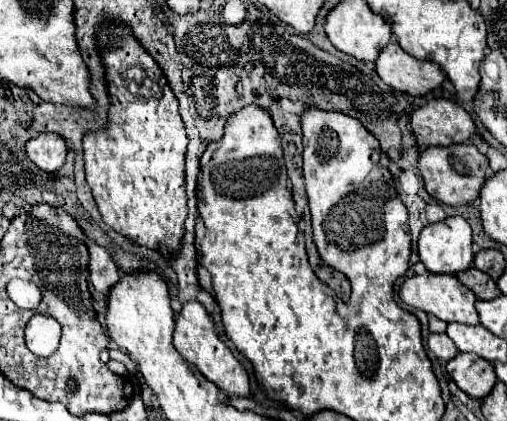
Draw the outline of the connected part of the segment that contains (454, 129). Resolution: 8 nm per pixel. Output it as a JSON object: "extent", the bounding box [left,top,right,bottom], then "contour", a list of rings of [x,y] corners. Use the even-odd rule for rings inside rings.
{"extent":[411,98,475,148],"contour":[[[433,98],[411,116],[411,128],[421,148],[465,144],[475,136],[473,118],[455,102]]]}

